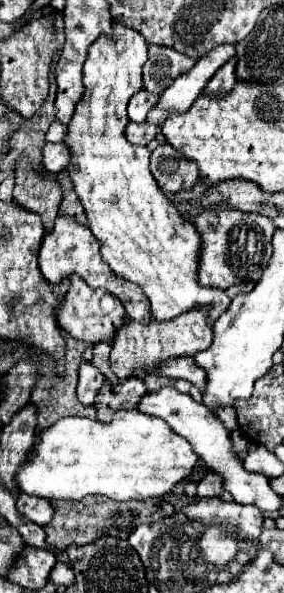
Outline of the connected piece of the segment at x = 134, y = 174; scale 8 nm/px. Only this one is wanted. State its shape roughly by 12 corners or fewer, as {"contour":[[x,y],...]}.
{"contour":[[113,24],[63,142],[111,270],[153,320],[207,306],[201,236],[125,138],[145,38]]}

